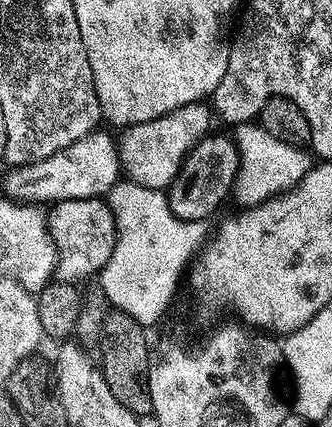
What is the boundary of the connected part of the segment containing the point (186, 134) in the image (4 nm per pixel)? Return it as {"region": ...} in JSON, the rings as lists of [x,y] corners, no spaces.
{"region":[[[205,102],[192,105],[180,105],[164,117],[132,125],[121,132],[118,144],[118,162],[120,171],[129,182],[144,185],[148,189],[161,191],[169,188],[186,155],[211,130],[212,111]]]}

